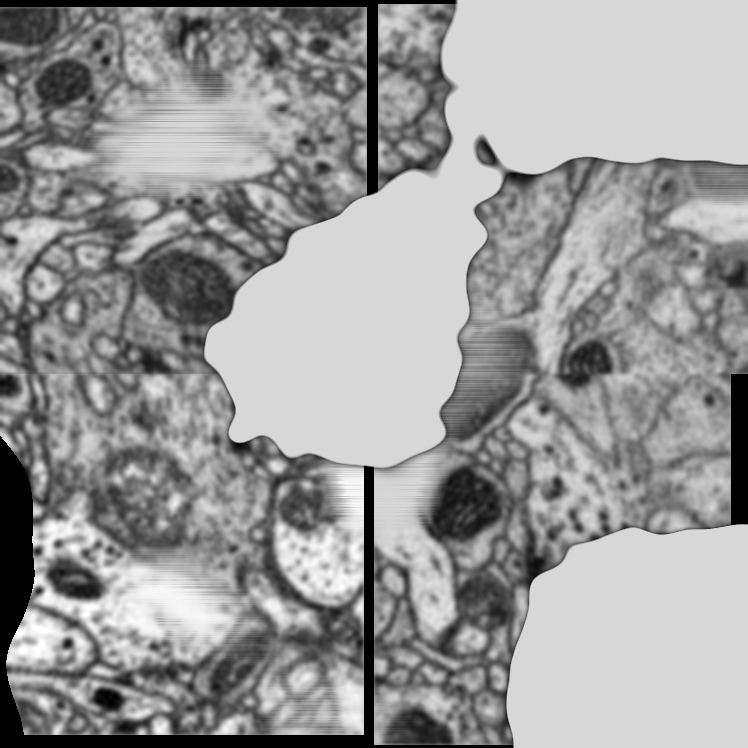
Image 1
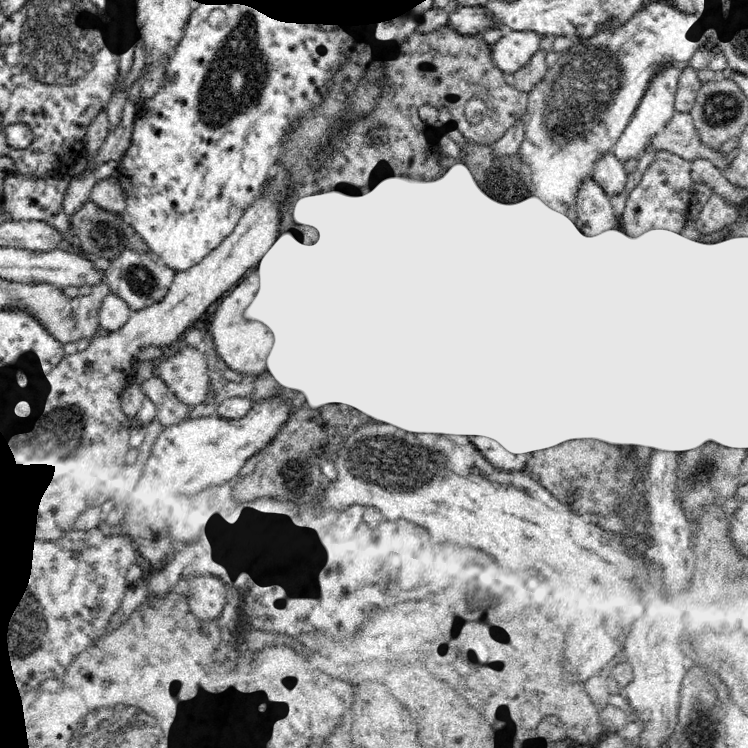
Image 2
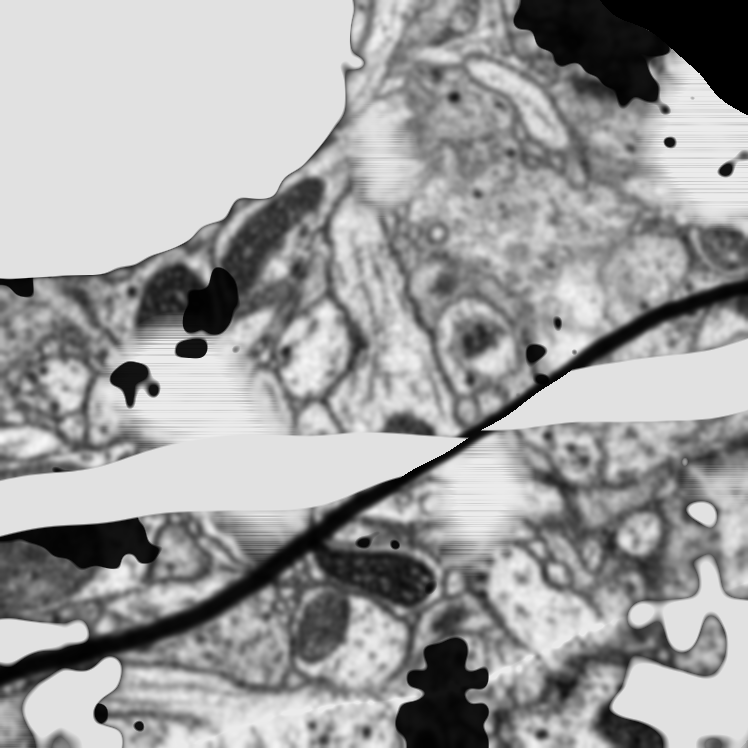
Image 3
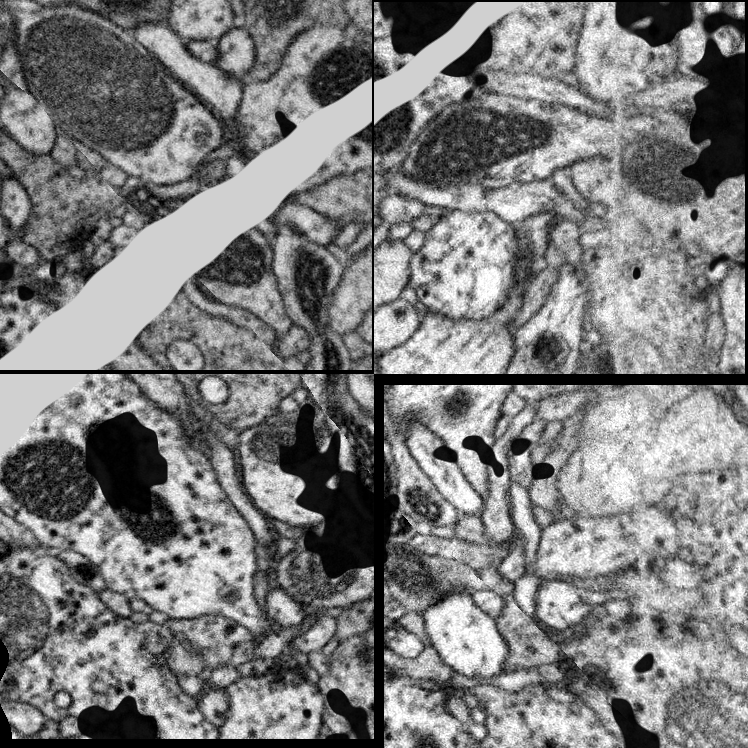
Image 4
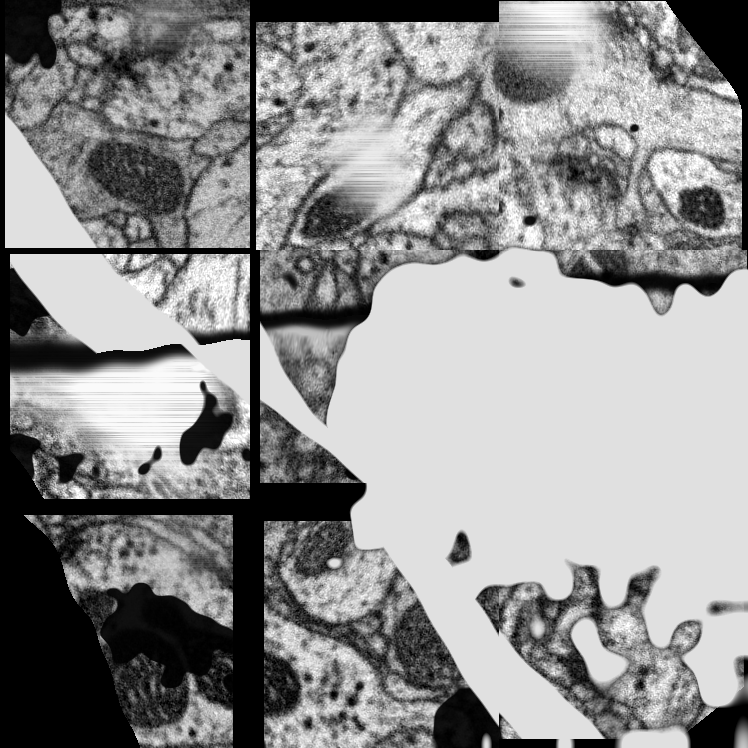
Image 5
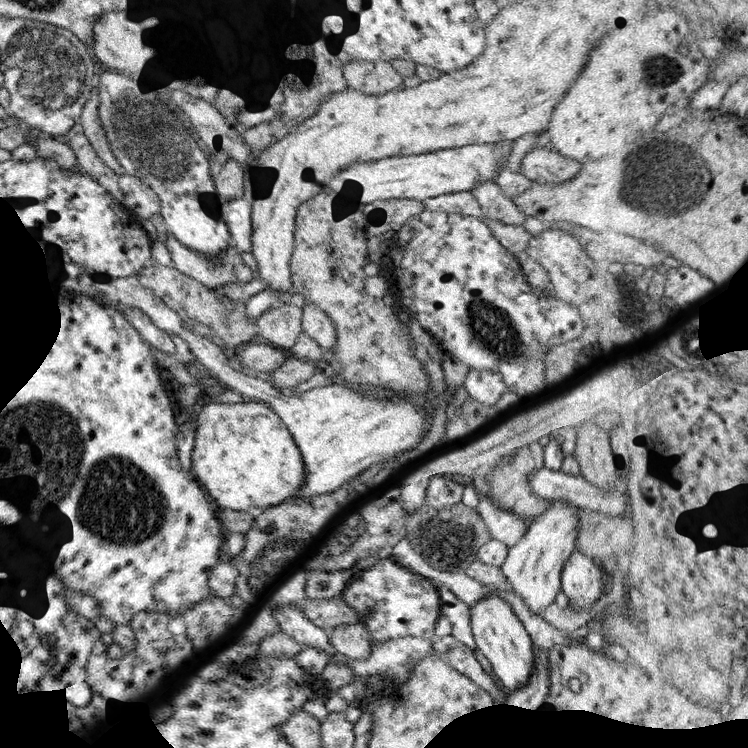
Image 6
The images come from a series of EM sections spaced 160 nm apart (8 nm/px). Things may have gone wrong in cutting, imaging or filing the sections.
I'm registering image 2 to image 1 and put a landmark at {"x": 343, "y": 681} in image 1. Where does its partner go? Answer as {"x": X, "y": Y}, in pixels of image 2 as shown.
{"x": 125, "y": 348}

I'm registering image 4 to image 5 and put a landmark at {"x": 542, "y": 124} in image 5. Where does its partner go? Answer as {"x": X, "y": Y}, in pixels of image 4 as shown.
{"x": 642, "y": 220}

